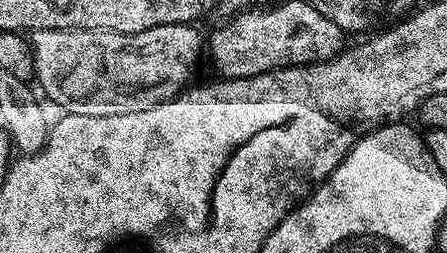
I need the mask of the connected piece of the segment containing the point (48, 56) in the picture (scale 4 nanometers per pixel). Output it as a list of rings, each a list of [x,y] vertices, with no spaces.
[[[186,23],[156,26],[137,34],[114,31],[71,31],[43,29],[28,36],[33,50],[35,83],[60,110],[75,116],[118,116],[141,113],[165,100],[176,98],[187,86],[200,55],[204,40],[197,27]]]

